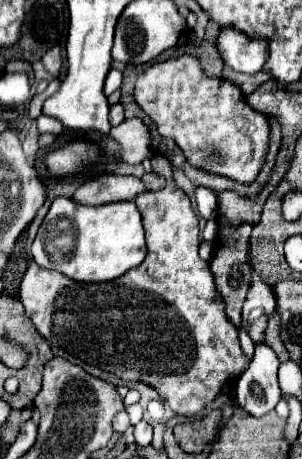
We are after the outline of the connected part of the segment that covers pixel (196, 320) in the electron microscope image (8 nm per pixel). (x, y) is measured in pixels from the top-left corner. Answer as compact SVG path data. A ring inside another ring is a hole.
M167 182L167 186L163 190L149 190L145 194L139 194L139 198L135 198L135 204L141 212L141 218L143 218L143 228L145 228L145 238L147 238L147 258L145 262L139 266L139 268L133 268L129 272L125 272L121 278L113 280L113 282L105 282L105 284L79 284L79 282L73 282L69 278L65 278L61 272L57 270L47 270L47 268L39 268L39 264L35 262L29 262L29 268L21 280L21 288L19 288L19 298L23 298L23 306L25 306L25 314L33 320L35 328L39 330L41 336L47 338L47 342L51 346L59 346L63 348L65 352L73 354L75 358L83 360L85 364L89 366L97 366L101 370L107 370L107 372L113 372L117 378L121 380L129 380L129 382L145 382L149 384L151 388L155 388L159 392L159 396L171 406L171 410L179 416L195 416L195 414L201 414L207 404L211 404L215 400L217 394L221 394L229 384L231 380L239 378L241 372L249 366L249 358L245 356L245 352L241 350L239 346L239 338L237 338L237 328L233 326L233 322L229 322L227 314L225 314L225 300L223 296L217 292L217 286L215 286L215 280L213 280L213 274L211 274L211 268L207 262L203 262L197 254L197 248L199 248L199 242L201 242L201 232L199 232L199 220L191 208L191 200L189 196L177 188L173 182ZM157 334L171 334L173 338L153 338Z

